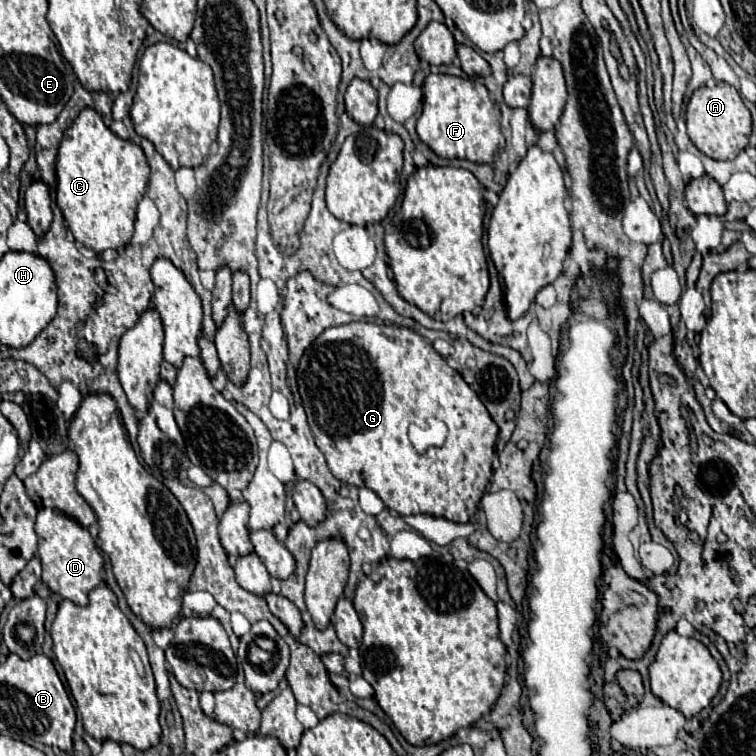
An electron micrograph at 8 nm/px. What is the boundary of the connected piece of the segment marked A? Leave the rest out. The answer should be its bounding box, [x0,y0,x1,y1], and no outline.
[687,83,751,161]

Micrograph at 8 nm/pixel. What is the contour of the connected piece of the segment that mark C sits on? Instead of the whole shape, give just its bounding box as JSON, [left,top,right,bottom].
[57,107,149,255]

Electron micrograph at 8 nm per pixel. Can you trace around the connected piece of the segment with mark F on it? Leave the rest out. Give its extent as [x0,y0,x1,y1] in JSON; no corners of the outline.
[417,73,501,163]

